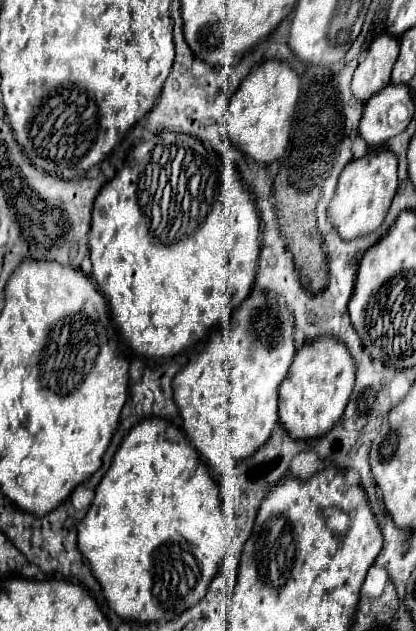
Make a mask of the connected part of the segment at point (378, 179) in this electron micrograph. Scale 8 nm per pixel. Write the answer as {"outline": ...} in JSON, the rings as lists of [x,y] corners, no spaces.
{"outline":[[[372,148],[364,158],[352,160],[342,170],[326,214],[344,240],[352,240],[380,228],[398,188],[396,170],[398,170],[396,156],[388,148]]]}

